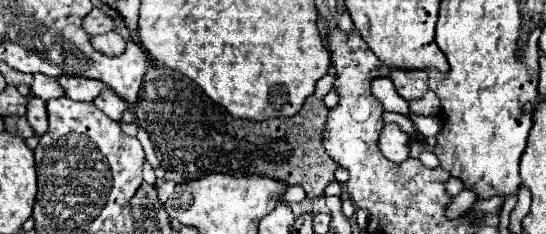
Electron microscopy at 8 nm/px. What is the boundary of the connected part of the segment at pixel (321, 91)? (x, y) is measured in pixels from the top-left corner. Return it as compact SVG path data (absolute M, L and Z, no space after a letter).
M327 74L324 77L322 77L316 85L314 95L318 99L323 99L324 96L330 91L330 89L333 87L333 83L335 82L335 75Z

